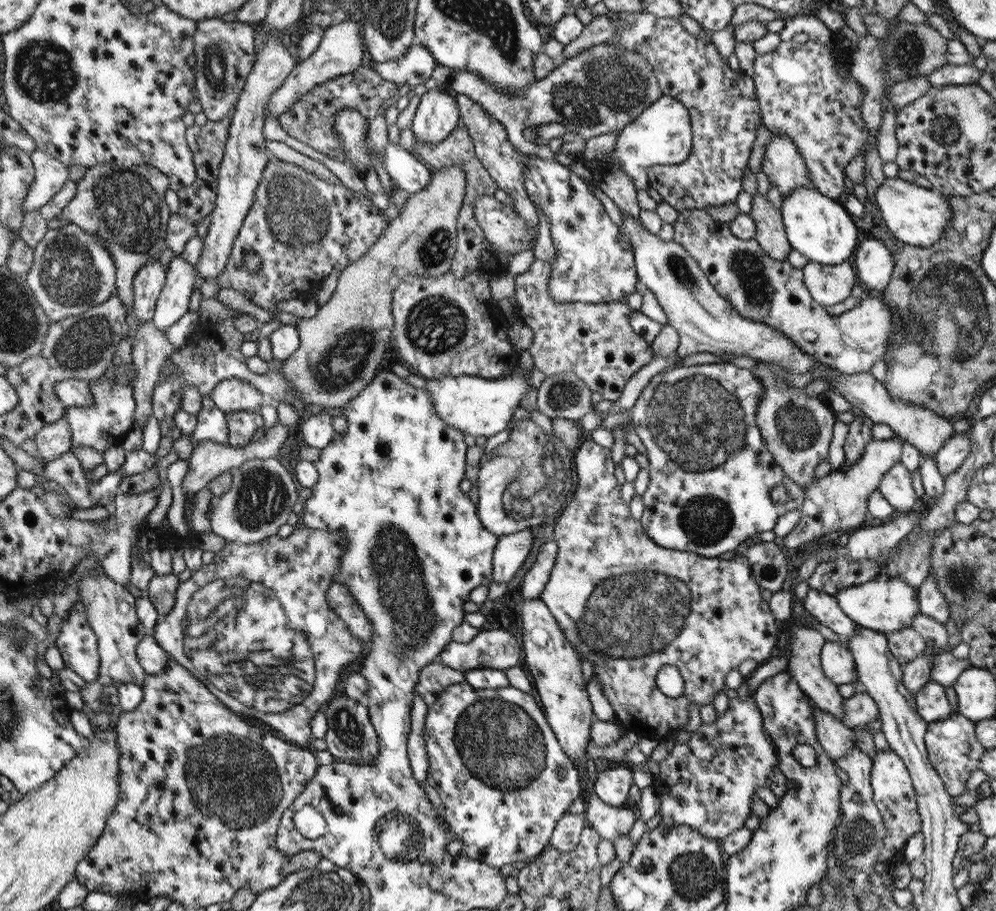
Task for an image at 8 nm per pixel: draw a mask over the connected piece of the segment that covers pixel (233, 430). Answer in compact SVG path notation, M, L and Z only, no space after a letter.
M234 411L225 414L228 442L233 447L250 443L264 431L264 419L259 411Z

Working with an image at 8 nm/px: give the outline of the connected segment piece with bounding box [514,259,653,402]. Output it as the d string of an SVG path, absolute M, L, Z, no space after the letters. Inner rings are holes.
M537 259L524 274L518 274L514 282L519 322L533 332L532 344L527 348L533 368L546 377L571 372L604 400L620 400L629 379L653 357L651 345L630 326L630 315L634 311L623 301L560 304L548 294L548 283L550 263Z

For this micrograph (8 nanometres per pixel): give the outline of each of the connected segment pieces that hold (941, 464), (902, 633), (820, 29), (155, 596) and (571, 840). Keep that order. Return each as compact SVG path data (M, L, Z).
M955 432L945 441L935 457L938 470L944 477L952 474L966 460L972 447L973 442L969 433Z
M911 626L896 632L886 633L886 636L890 652L902 666L918 658L927 648L922 635Z
M795 15L785 20L784 28L779 33L781 41L793 40L797 33L806 33L808 38L830 44L833 41L834 32L814 15Z
M174 573L160 575L155 574L150 581L145 595L154 605L159 615L168 614L175 605L175 598L179 587L178 576Z
M567 812L556 823L551 834L549 846L557 848L560 852L570 852L580 842L583 828L586 826L584 814Z

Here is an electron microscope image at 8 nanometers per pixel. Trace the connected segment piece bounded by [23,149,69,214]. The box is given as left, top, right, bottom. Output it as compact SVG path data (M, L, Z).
M35 149L31 152L35 165L35 180L25 198L24 214L28 210L36 210L50 202L62 185L68 180L68 168L61 160L50 153Z

